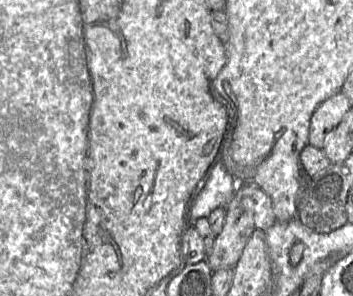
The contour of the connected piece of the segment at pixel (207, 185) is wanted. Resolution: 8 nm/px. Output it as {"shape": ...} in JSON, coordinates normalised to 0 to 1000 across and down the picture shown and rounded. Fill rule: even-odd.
{"shape":[[[626,544],[612,547],[541,699],[541,764],[550,764],[550,750],[564,736],[589,736],[606,706],[640,703],[663,662],[669,632],[671,611],[640,561]]]}

